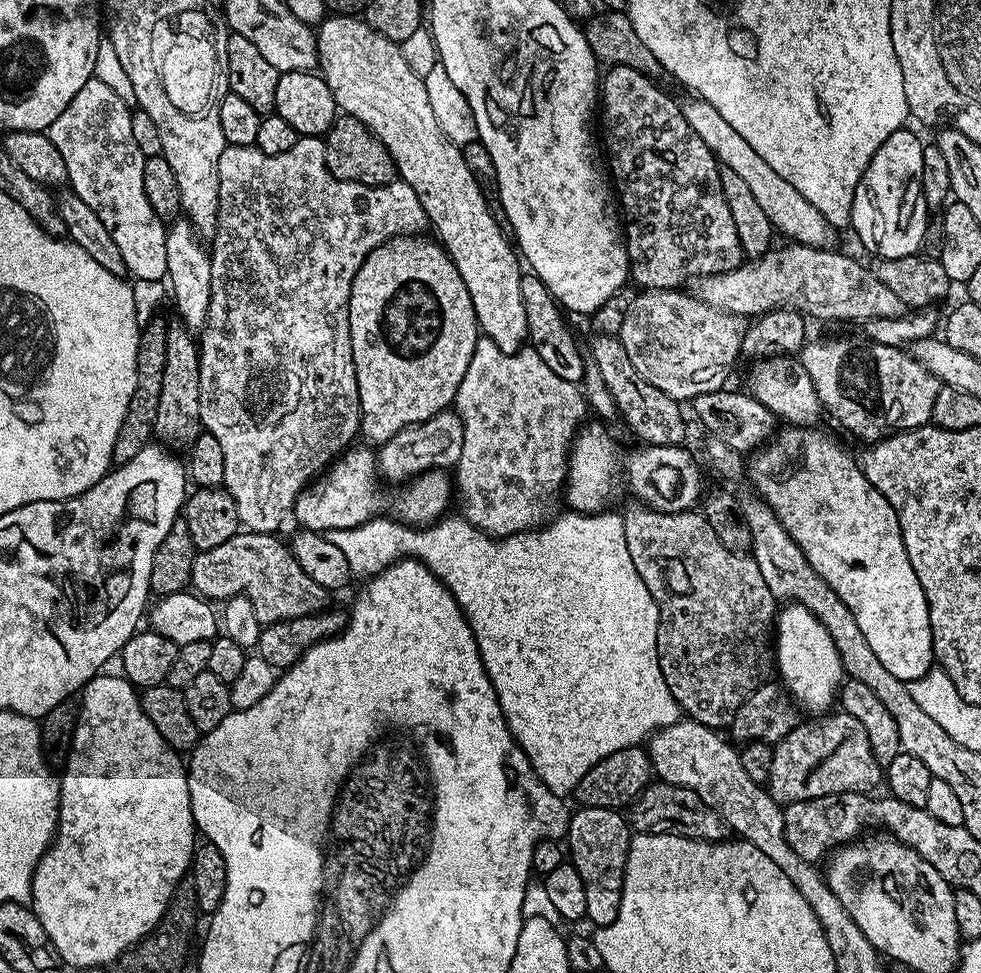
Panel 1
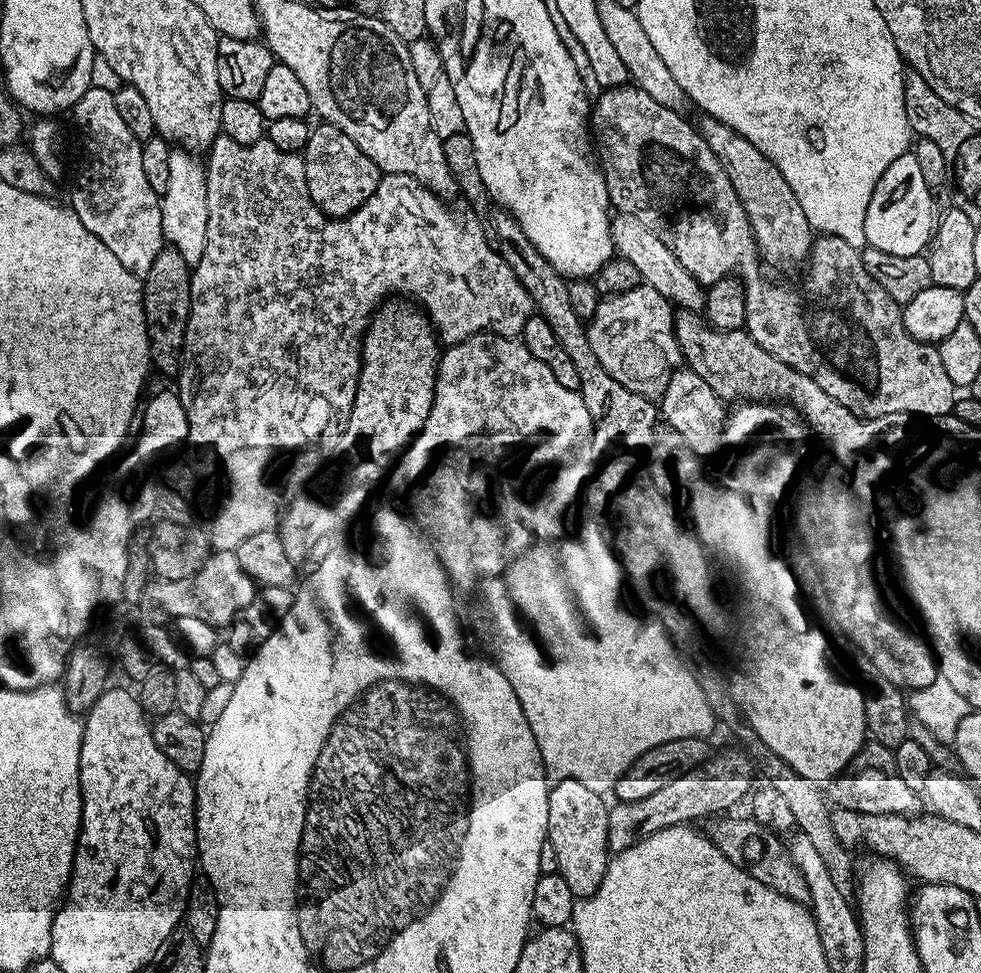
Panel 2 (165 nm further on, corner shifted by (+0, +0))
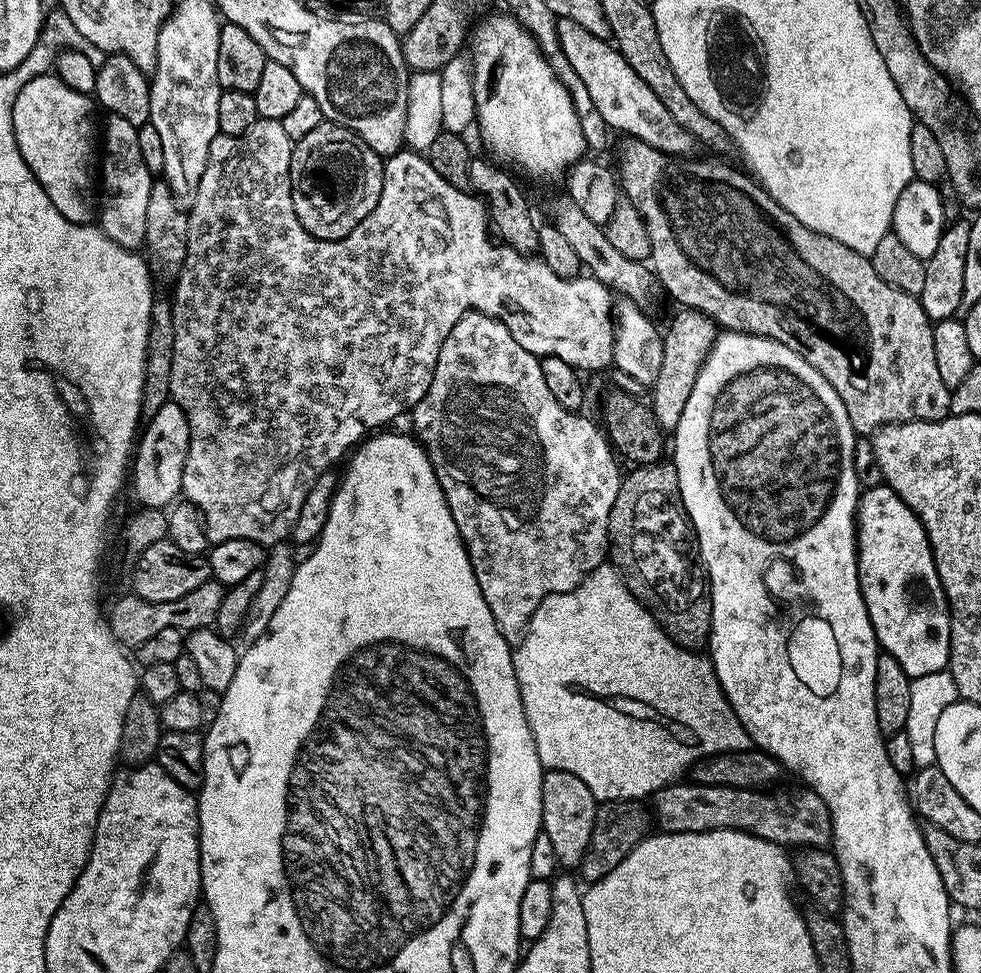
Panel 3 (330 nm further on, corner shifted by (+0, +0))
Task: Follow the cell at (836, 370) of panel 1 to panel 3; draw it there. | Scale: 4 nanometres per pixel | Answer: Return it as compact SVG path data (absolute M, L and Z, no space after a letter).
M629 139L627 143L624 157L620 160L620 172L618 168L618 184L623 195L628 195L625 196L627 203L634 205L646 222L652 247L650 268L655 279L680 306L704 312L712 317L713 321L721 325L724 323L725 329L769 336L772 340L782 342L782 346L790 346L790 350L802 354L802 358L806 358L806 362L810 362L810 366L814 366L814 370L818 370L818 374L822 374L822 378L826 378L826 382L830 382L830 386L838 390L838 398L842 398L842 406L846 406L846 414L850 414L850 422L857 434L872 434L884 424L901 424L903 420L942 420L951 413L952 393L938 375L938 366L934 359L934 324L929 320L926 310L922 310L917 297L890 286L890 282L882 282L882 278L878 278L878 273L874 271L871 259L858 254L858 250L850 250L850 246L842 246L842 242L802 226L802 222L798 222L794 214L778 206L778 202L774 202L774 198L770 198L767 190L757 184L747 171L739 167L731 168L728 164L719 164L716 160L668 156L665 152L654 150L654 146L646 146L646 142L641 140Z

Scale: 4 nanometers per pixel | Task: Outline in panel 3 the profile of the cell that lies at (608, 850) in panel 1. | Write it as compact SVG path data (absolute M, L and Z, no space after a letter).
M562 770L545 771L542 782L542 830L554 846L556 863L561 869L579 869L586 846L590 846L590 834L594 834L597 807L598 801L582 778L574 778L574 774Z

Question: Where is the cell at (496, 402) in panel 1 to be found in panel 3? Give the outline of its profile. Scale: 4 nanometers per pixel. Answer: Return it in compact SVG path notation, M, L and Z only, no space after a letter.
M467 312L465 316L446 334L446 342L442 342L442 350L438 350L438 362L434 366L434 378L426 390L426 394L411 409L412 424L416 427L415 439L419 440L425 454L434 466L434 474L444 491L450 514L458 526L458 534L468 552L470 566L474 570L474 578L478 578L478 586L482 590L482 598L486 598L486 606L490 606L490 614L494 614L494 622L498 630L507 638L509 644L519 644L521 636L528 628L534 610L548 596L562 594L574 590L581 584L589 572L593 572L600 564L605 563L608 551L608 523L611 507L618 497L622 479L622 471L616 465L617 457L614 449L601 425L587 420L580 412L566 410L550 389L546 387L546 377L542 374L541 357L530 354L530 350L522 350L518 342L514 342L514 334L506 330L502 322L490 318L481 312Z

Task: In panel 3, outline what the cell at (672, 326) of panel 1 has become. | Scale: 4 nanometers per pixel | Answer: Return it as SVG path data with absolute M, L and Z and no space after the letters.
M259 118L254 126L250 126L250 130L240 136L214 137L210 142L206 170L202 170L202 182L198 182L196 197L190 202L186 262L174 281L176 296L171 297L174 350L169 394L171 403L178 405L186 414L186 422L190 426L190 442L180 491L183 499L200 512L204 532L212 542L246 538L265 546L281 543L291 533L292 523L298 518L298 510L302 510L302 502L306 502L306 494L310 494L310 486L314 486L316 479L329 471L335 460L343 461L350 450L355 449L369 434L391 425L388 423L395 416L402 415L404 411L405 415L416 407L434 378L438 350L442 350L446 334L454 330L456 323L467 312L481 312L502 322L506 330L514 334L514 342L518 342L522 350L530 350L530 354L541 358L562 358L562 362L581 373L596 372L612 364L614 296L610 288L589 274L560 278L554 274L554 270L550 270L550 266L546 266L544 260L532 254L516 252L503 242L497 243L490 235L485 213L477 197L463 188L450 186L450 182L446 182L446 178L442 178L442 174L430 166L427 155L416 150L401 150L395 156L387 157L378 206L374 206L374 210L370 210L370 214L366 214L366 218L362 218L362 222L358 222L358 226L354 226L346 238L319 240L302 227L298 222L298 214L294 214L290 182L293 143L286 130L282 130L279 120Z

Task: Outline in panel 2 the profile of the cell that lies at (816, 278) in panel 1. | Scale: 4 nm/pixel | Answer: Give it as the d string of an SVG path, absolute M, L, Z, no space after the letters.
M612 216L612 247L615 255L632 263L638 269L641 281L658 290L658 294L662 294L662 298L666 298L669 304L685 312L699 313L703 309L705 285L690 270L686 270L686 266L682 266L682 262L674 258L670 246L666 246L666 242L662 242L662 238L658 238L652 228L638 222L636 216Z

